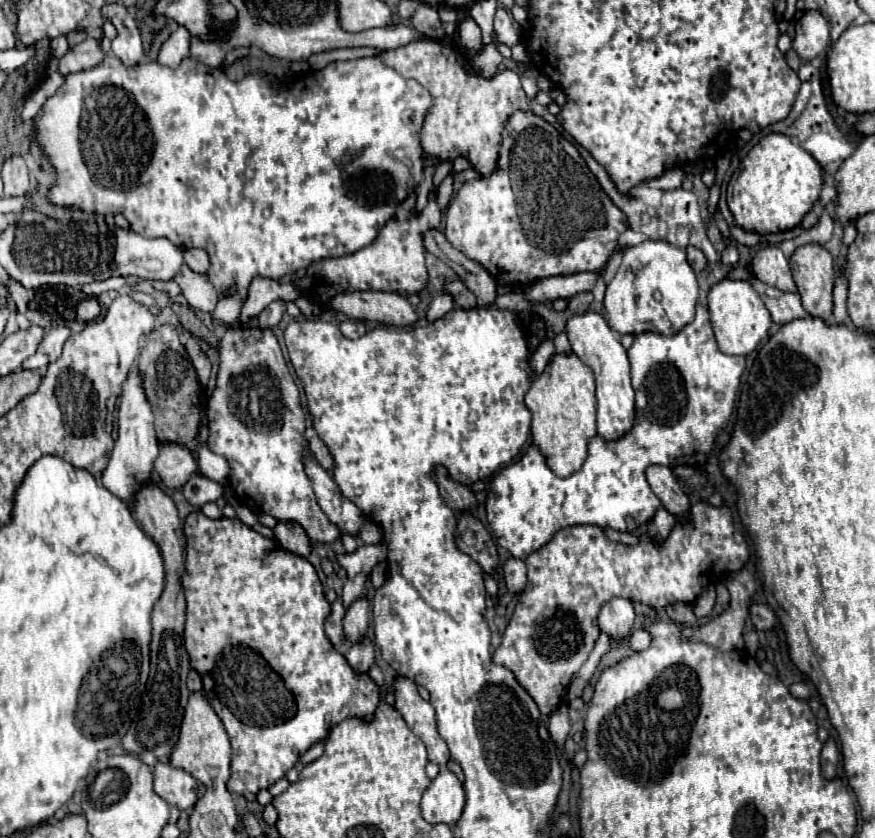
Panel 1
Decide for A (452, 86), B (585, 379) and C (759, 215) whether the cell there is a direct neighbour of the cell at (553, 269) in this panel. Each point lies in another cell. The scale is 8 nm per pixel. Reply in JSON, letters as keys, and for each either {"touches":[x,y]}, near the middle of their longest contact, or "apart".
{"A":{"touches":[502,139]},"B":"apart","C":"apart"}

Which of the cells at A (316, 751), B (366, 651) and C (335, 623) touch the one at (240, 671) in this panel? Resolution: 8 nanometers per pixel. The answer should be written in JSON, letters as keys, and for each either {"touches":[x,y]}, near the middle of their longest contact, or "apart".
{"A":{"touches":[308,749]},"B":{"touches":[352,667]},"C":{"touches":[324,627]}}

